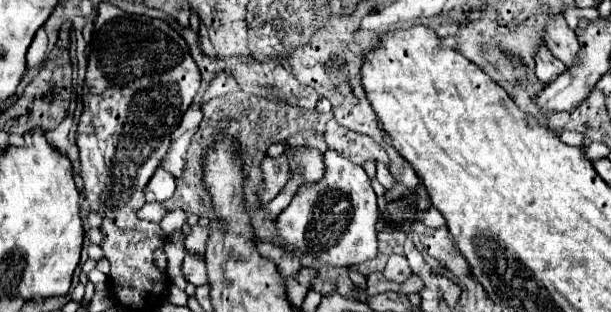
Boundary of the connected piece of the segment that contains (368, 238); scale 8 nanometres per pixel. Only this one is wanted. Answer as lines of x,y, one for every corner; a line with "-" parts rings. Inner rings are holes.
334,149
324,153
324,163
328,165
324,181
320,181
320,185
312,185
312,189
300,189
300,193
294,195
292,203
276,219
276,233
282,237
286,247
290,245
304,255
312,255
320,263
328,263
332,267
356,267
374,259
378,253
376,193
366,171

